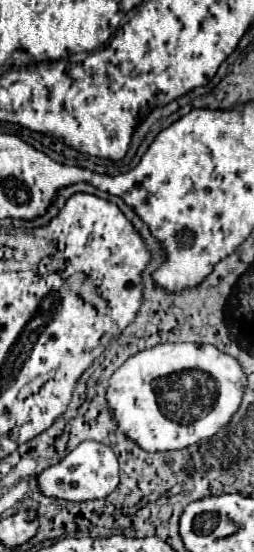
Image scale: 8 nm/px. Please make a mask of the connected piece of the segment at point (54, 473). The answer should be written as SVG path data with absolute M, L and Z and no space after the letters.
M85 441L56 465L39 475L39 485L45 493L57 493L57 499L89 501L107 497L119 483L119 463L113 450L103 443Z

